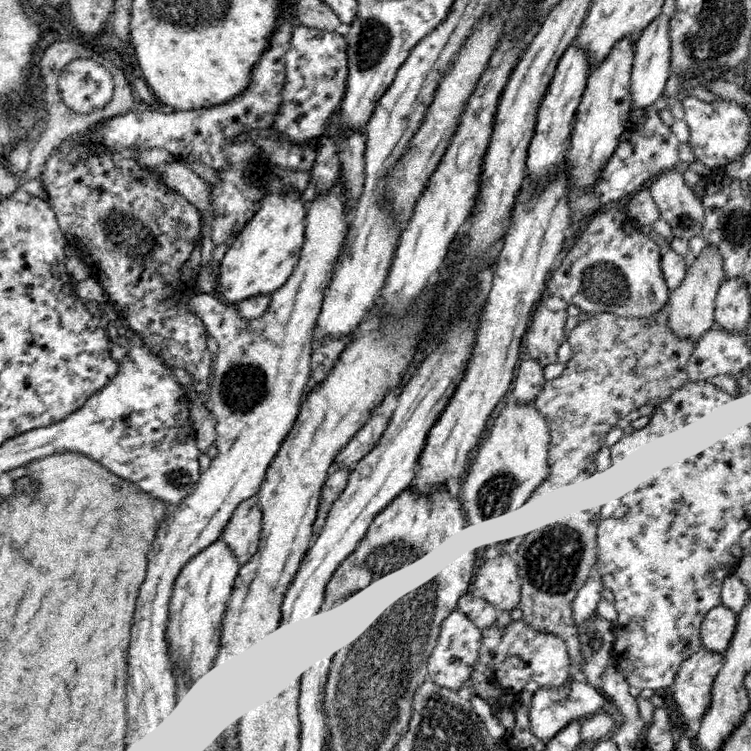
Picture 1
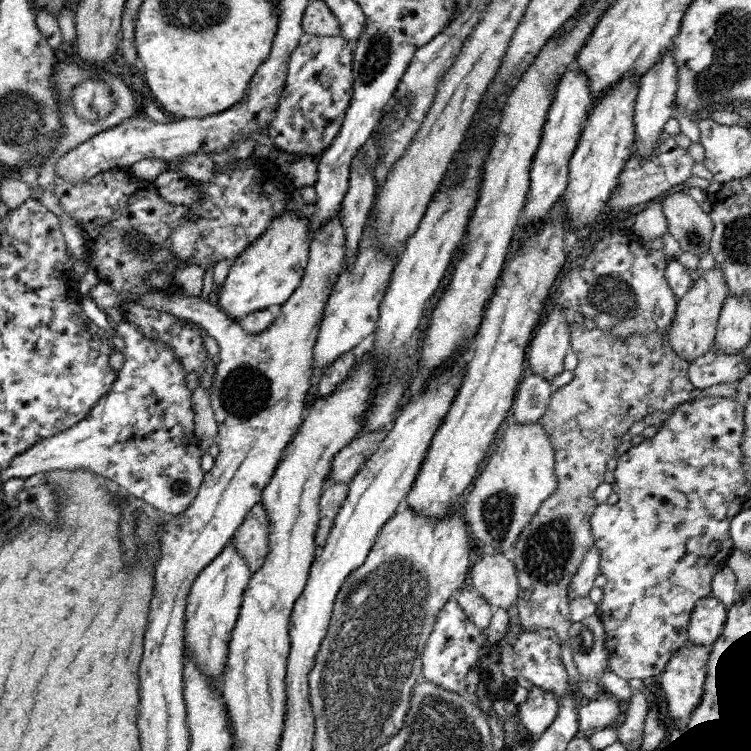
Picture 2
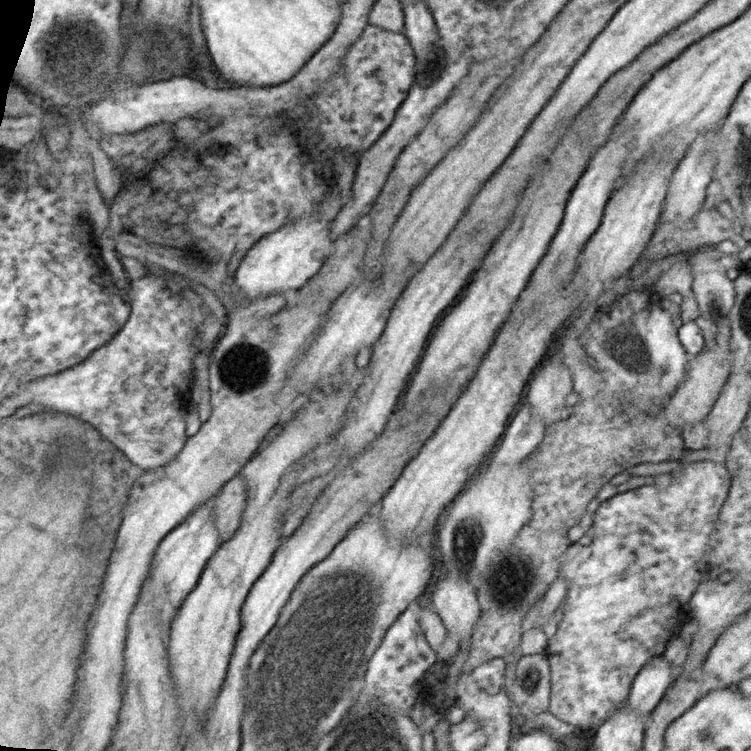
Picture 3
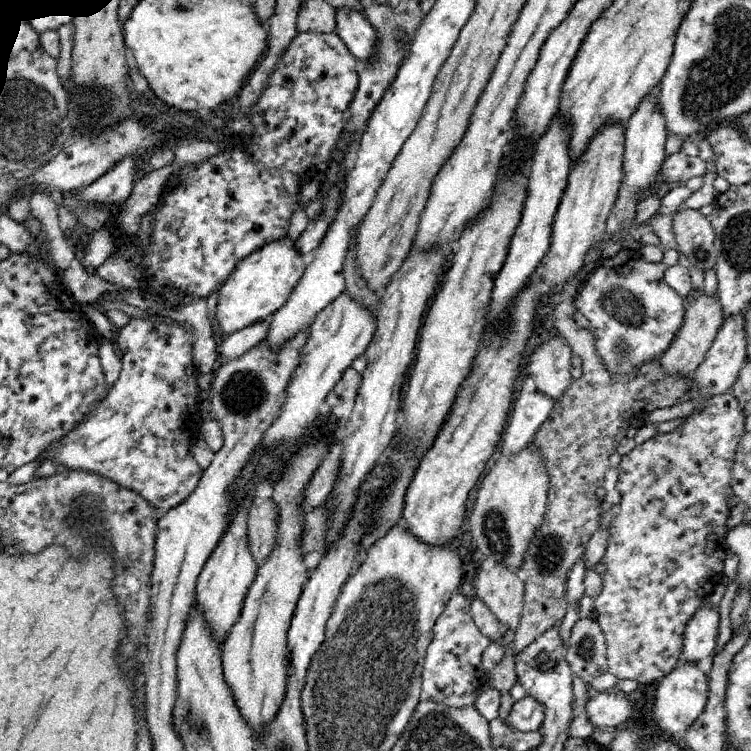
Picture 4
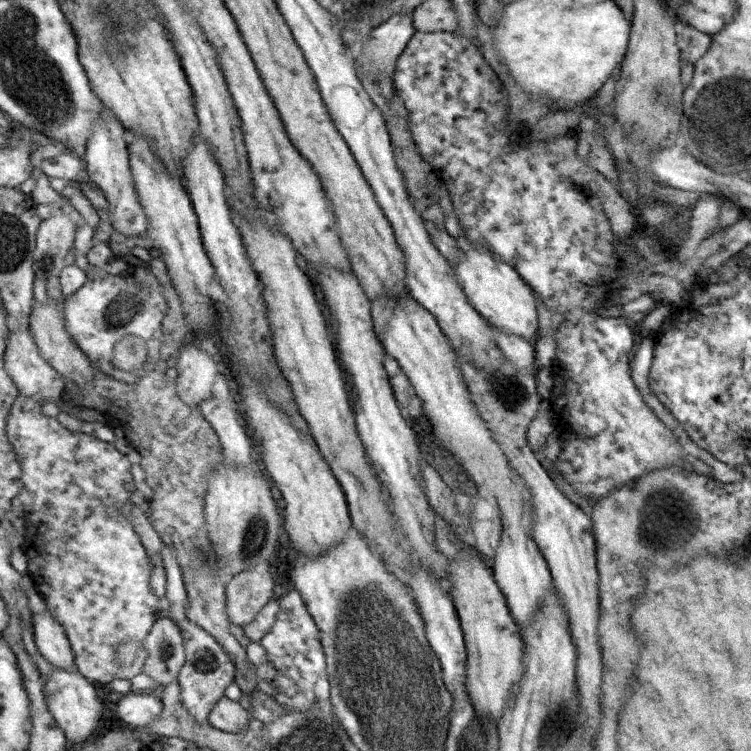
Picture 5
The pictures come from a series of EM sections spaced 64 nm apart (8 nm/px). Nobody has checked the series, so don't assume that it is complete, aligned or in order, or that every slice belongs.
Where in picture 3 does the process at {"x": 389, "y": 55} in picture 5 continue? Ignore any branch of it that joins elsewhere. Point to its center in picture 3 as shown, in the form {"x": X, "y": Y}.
{"x": 419, "y": 27}

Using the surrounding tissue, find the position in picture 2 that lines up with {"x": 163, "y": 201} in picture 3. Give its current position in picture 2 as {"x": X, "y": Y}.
{"x": 134, "y": 244}

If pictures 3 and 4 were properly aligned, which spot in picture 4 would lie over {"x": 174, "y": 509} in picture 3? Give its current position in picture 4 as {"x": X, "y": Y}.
{"x": 203, "y": 545}

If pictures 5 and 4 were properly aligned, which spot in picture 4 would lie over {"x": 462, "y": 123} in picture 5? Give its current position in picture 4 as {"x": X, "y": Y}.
{"x": 288, "y": 123}

